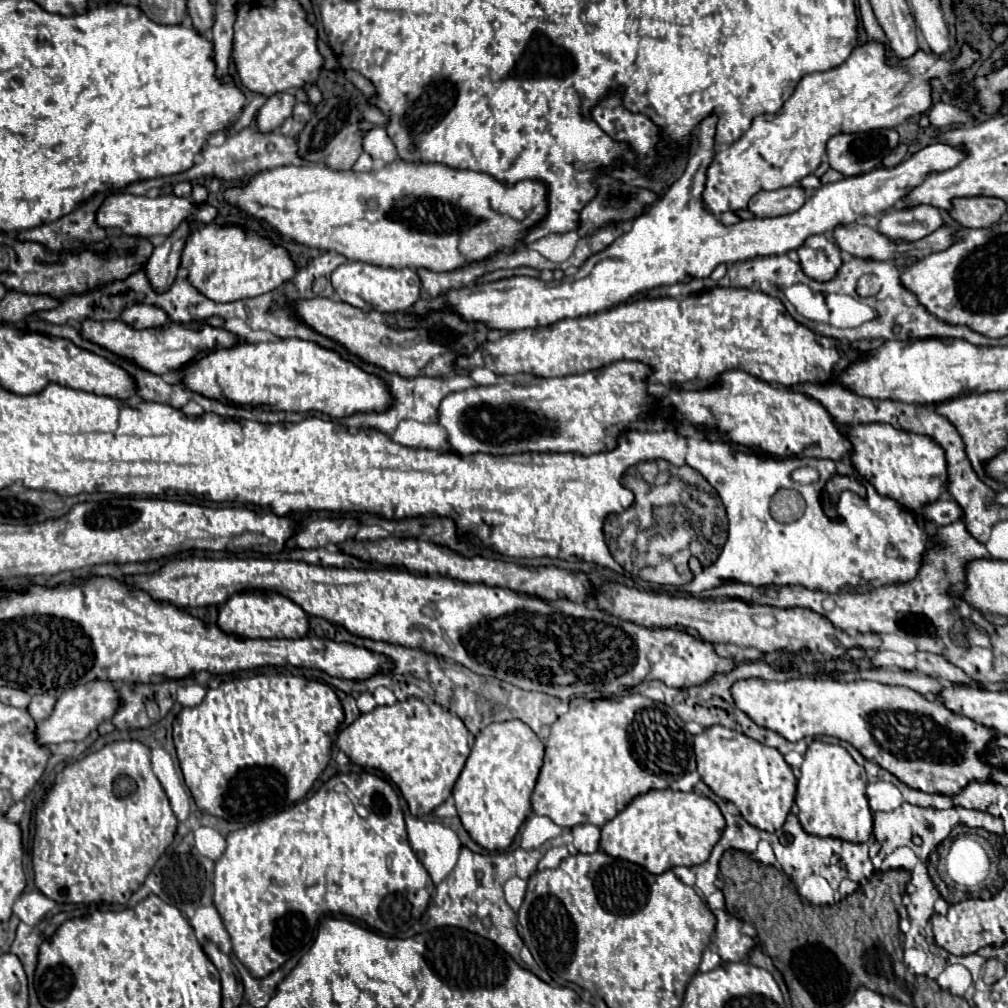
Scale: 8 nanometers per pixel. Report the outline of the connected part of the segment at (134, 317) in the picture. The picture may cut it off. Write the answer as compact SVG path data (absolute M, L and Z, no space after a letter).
M136 304L128 310L124 310L122 320L134 328L158 328L168 320L168 314L158 306Z

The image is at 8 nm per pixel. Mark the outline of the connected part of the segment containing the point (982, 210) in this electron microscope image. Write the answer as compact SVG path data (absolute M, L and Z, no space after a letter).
M972 196L972 198L954 198L950 216L966 228L988 228L1000 220L1006 212L1006 202L1000 198Z

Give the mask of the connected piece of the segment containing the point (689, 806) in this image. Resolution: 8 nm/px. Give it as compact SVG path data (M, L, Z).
M672 788L650 790L636 796L614 820L602 826L600 848L628 862L644 866L652 874L662 874L674 866L704 864L724 832L724 816L716 802L694 792Z

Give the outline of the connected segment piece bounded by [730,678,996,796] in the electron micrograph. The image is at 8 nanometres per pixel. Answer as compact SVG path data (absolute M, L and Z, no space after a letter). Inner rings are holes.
M760 678L736 680L730 688L736 708L740 708L754 724L768 728L790 742L798 742L804 736L834 736L848 744L852 744L860 754L892 772L898 780L908 784L910 788L930 792L930 794L958 794L972 778L988 780L994 766L982 762L980 754L984 754L984 746L988 738L994 734L970 718L952 714L938 698L924 698L910 688L904 686L884 686L868 680L854 682L838 682L838 680L814 680L814 678L792 678L786 682L770 682Z

